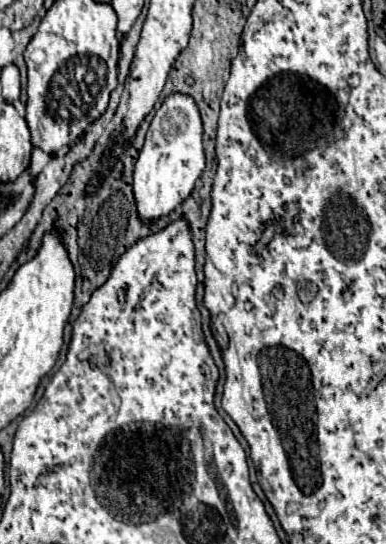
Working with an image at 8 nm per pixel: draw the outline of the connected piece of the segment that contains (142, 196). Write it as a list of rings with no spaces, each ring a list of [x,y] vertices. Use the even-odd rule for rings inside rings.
[[[170,94],[156,110],[146,142],[134,166],[134,198],[142,220],[150,222],[170,214],[182,200],[186,200],[200,174],[204,172],[204,146],[202,146],[202,120],[200,110],[190,94]]]

